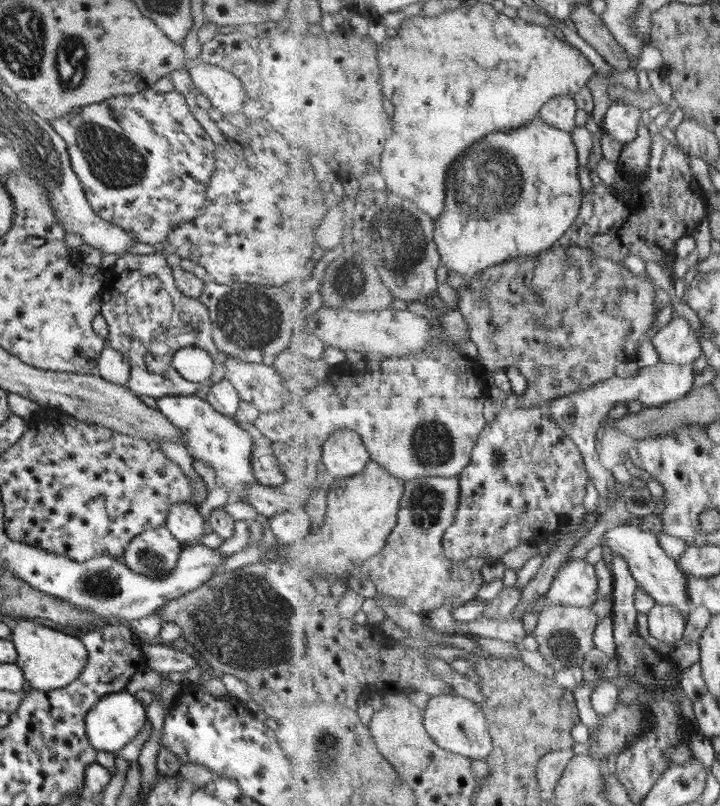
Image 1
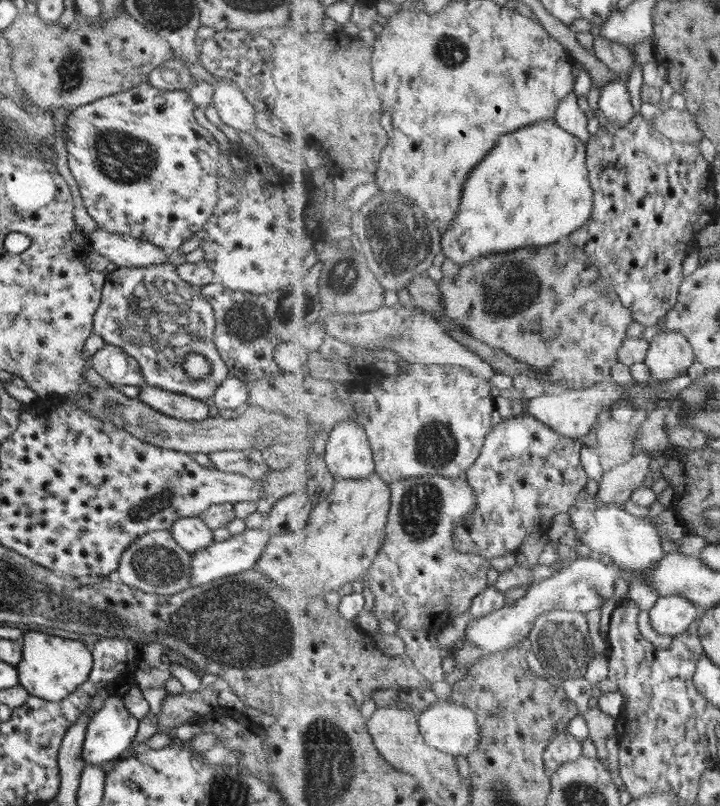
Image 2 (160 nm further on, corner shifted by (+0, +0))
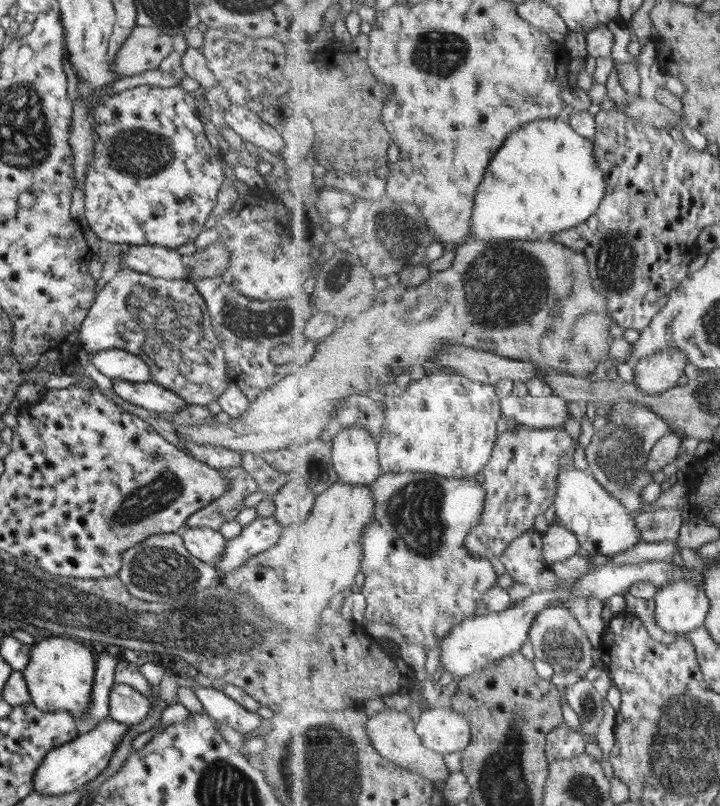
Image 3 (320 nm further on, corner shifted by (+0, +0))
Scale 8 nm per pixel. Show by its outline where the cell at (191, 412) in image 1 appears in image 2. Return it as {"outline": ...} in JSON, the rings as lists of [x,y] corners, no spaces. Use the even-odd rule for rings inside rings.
{"outline":[[[145,384],[138,386],[137,399],[149,408],[179,420],[204,421],[213,415],[201,400]]]}

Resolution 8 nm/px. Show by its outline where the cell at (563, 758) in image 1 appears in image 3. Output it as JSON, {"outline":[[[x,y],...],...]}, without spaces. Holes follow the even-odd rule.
{"outline":[[[561,724],[549,733],[549,760],[580,756],[585,752],[585,742],[585,736],[580,731],[573,730],[569,724]]]}

